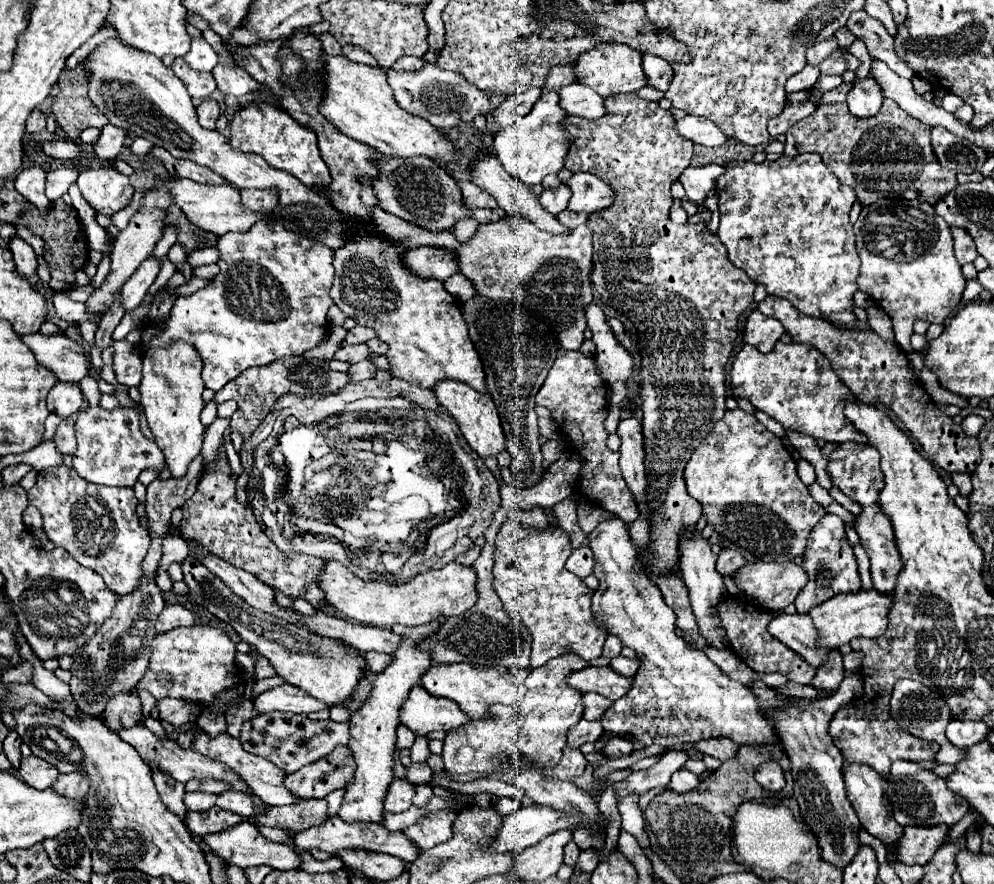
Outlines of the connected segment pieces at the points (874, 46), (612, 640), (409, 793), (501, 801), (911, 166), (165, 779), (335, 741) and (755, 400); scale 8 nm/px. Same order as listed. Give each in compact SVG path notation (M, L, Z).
M854 12L850 16L850 30L854 36L862 38L868 44L868 52L872 58L886 62L902 78L916 76L908 68L908 64L904 64L904 60L898 60L898 56L894 52L894 38L886 32L886 28L880 20L870 18L866 12Z
M608 636L606 642L604 642L604 654L602 656L616 658L616 656L620 656L620 650L622 650L620 640L616 640L616 636Z
M394 778L388 786L388 798L384 798L384 810L388 812L404 812L412 804L414 784L406 780Z
M498 798L496 800L496 810L500 810L504 816L516 812L520 808L520 802L516 798Z
M888 98L872 118L852 116L846 104L820 104L812 116L796 122L786 132L784 154L796 156L804 152L820 154L840 182L854 188L862 206L874 204L880 198L936 204L958 186L956 176L944 170L932 152L930 128L908 116Z
M154 770L152 772L152 780L162 796L162 802L184 822L186 820L186 814L188 814L188 808L184 808L184 784L182 782L176 782L172 776L160 772L160 770Z
M266 712L250 722L244 722L240 732L240 742L244 750L262 756L282 768L286 774L300 770L302 766L320 760L330 754L338 744L348 744L350 740L350 722L334 720L310 720L306 714L290 712Z
M778 342L768 354L762 354L746 344L736 354L730 376L736 398L748 398L756 410L766 412L786 430L796 430L834 444L850 440L868 444L868 438L862 432L856 432L856 426L844 416L844 404L852 396L850 388L842 384L840 390L840 378L836 376L830 360L808 344Z

